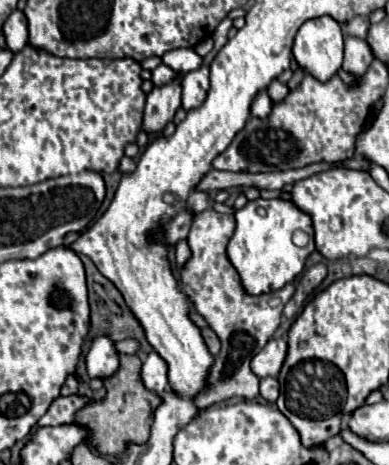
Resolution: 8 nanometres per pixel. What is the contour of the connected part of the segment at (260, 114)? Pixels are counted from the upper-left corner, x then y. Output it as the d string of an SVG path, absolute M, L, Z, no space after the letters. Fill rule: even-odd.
M262 90L262 92L256 94L256 98L252 102L252 116L256 116L256 118L268 118L272 108L274 108L274 102L270 100L268 92Z

